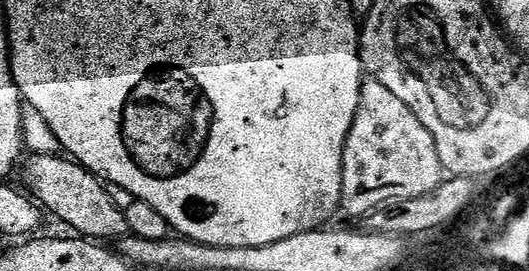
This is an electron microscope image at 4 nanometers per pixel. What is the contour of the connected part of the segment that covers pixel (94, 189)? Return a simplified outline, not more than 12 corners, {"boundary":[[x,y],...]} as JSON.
{"boundary":[[35,154],[22,185],[76,235],[118,240],[124,210],[70,157]]}

